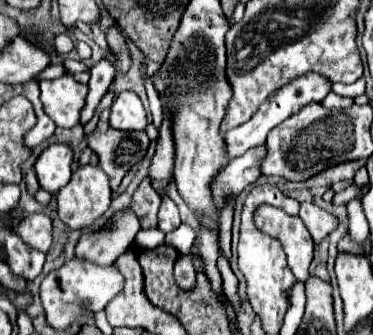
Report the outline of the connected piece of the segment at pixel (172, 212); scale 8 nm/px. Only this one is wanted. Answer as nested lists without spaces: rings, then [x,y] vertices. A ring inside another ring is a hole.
[[[170,198],[162,200],[160,212],[158,212],[158,230],[162,230],[164,234],[176,230],[180,226],[180,216],[178,216],[178,208]]]

